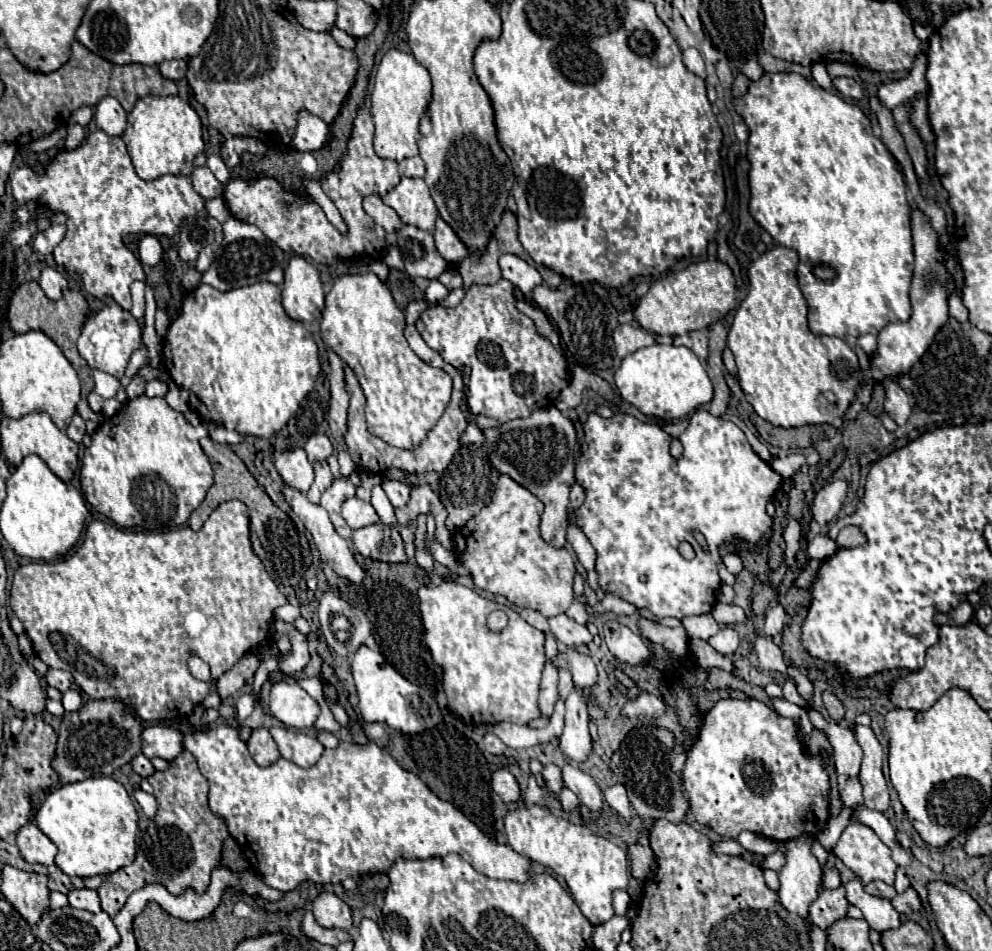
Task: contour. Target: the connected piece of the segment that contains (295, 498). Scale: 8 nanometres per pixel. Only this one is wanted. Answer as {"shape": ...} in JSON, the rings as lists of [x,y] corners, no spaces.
{"shape":[[[286,486],[284,488],[284,496],[288,500],[288,504],[292,506],[292,510],[300,516],[300,520],[306,524],[306,528],[310,530],[314,544],[320,552],[320,558],[330,564],[330,568],[338,574],[348,578],[354,584],[362,584],[366,574],[360,568],[360,564],[354,558],[354,552],[350,550],[348,542],[344,538],[340,538],[328,518],[328,512],[318,506],[312,504],[306,494],[302,494],[296,488]]]}

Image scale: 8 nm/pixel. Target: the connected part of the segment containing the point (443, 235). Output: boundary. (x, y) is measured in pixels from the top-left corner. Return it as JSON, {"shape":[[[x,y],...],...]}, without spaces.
{"shape":[[[442,218],[436,220],[434,244],[436,244],[436,250],[442,254],[442,258],[448,262],[450,268],[460,266],[460,262],[468,256],[466,246],[460,242],[460,238],[454,234],[454,230]]]}

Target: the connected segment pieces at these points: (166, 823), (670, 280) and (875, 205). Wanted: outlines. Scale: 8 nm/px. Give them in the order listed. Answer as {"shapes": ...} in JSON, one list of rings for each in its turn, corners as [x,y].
{"shapes":[[[[180,752],[174,760],[168,762],[164,772],[154,772],[148,776],[148,782],[152,784],[154,798],[158,802],[156,818],[150,820],[146,830],[148,840],[140,838],[136,860],[130,866],[116,870],[98,888],[102,910],[108,912],[110,918],[114,918],[124,906],[126,898],[144,884],[160,882],[172,894],[180,894],[188,886],[196,892],[204,892],[210,884],[212,866],[220,862],[224,838],[228,838],[224,818],[212,814],[208,806],[208,780],[200,774],[198,764],[190,752]]],[[[704,260],[704,262],[694,262],[690,266],[686,266],[680,272],[670,272],[666,278],[656,280],[648,294],[638,302],[634,316],[638,320],[638,324],[654,334],[670,334],[670,336],[680,336],[686,332],[694,332],[694,330],[704,330],[708,328],[712,322],[724,318],[734,306],[736,306],[736,278],[730,270],[728,264],[720,262],[720,260]]],[[[764,74],[764,78],[752,82],[748,94],[744,98],[734,100],[736,112],[744,118],[746,126],[750,128],[748,138],[748,160],[750,160],[750,214],[756,218],[756,222],[776,240],[776,244],[792,248],[800,256],[798,266],[798,282],[804,298],[808,300],[808,322],[810,330],[818,336],[836,336],[836,338],[858,338],[866,332],[880,332],[890,322],[906,322],[912,314],[908,288],[912,282],[912,268],[914,268],[914,252],[912,252],[912,228],[910,228],[910,204],[906,198],[906,184],[896,170],[894,158],[888,152],[888,148],[882,144],[880,138],[872,134],[870,120],[864,116],[864,112],[848,104],[844,98],[826,92],[824,88],[816,86],[814,82],[806,80],[800,74]]]]}

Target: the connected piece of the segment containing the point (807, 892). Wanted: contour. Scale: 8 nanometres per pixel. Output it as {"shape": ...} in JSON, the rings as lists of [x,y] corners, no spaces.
{"shape":[[[800,834],[800,838],[790,838],[788,842],[782,842],[786,848],[786,866],[780,870],[780,888],[778,888],[778,898],[782,906],[798,916],[808,914],[808,906],[818,898],[820,882],[822,882],[822,868],[818,858],[812,854],[812,844],[816,838],[812,834]]]}

